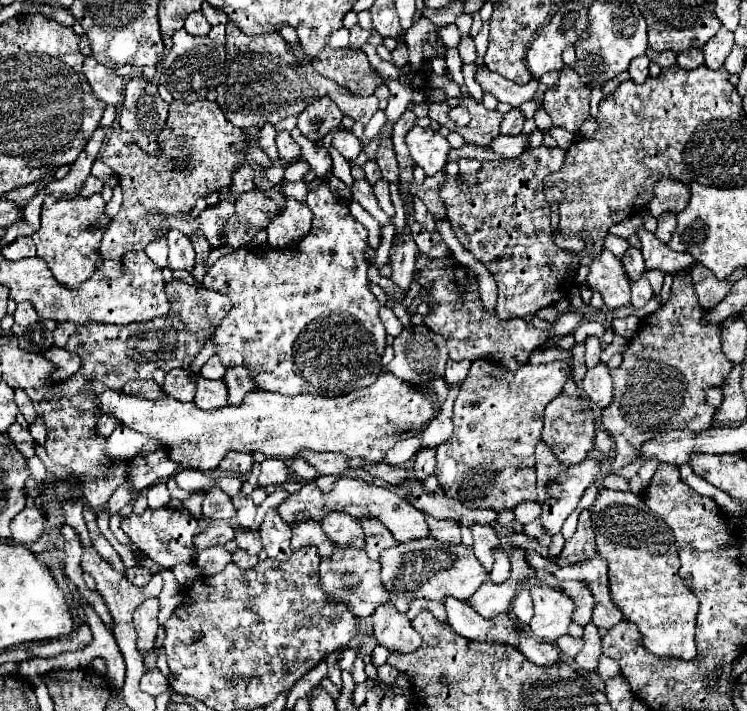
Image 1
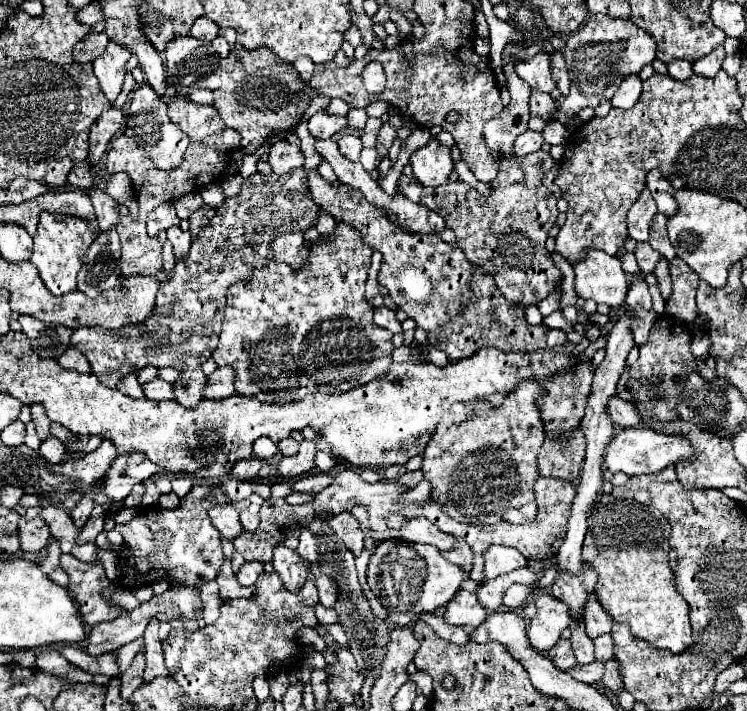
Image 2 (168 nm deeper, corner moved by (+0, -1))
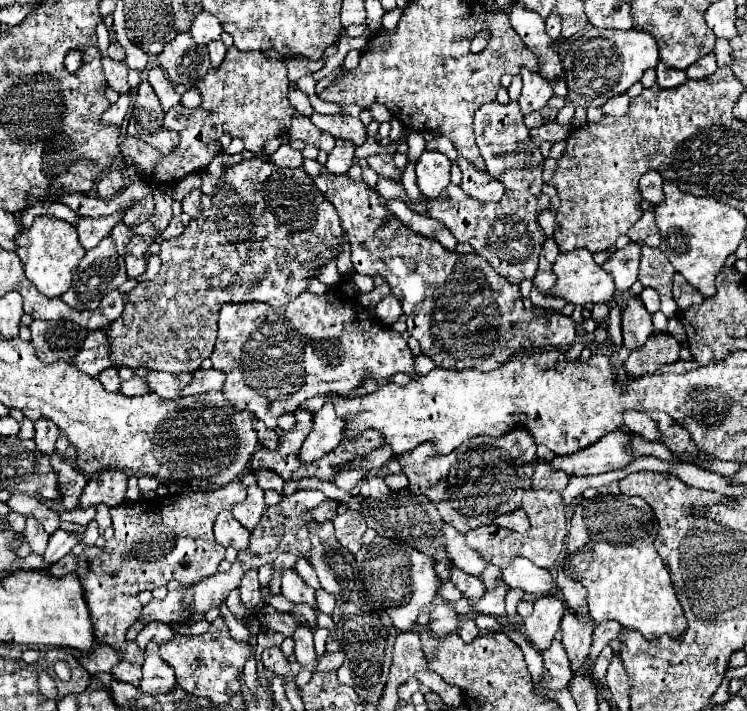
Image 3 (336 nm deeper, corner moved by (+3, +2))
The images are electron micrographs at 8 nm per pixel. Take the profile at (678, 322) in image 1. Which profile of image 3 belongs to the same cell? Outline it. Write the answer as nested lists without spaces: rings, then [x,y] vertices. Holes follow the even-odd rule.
[[[652,334],[648,342],[630,352],[630,358],[626,360],[624,368],[630,376],[644,376],[654,374],[660,366],[676,362],[680,356],[680,344],[668,336],[668,334]]]

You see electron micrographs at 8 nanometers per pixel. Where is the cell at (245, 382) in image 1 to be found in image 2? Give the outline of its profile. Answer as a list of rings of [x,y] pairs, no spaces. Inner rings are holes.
[[[219,367],[211,375],[207,375],[205,399],[221,401],[235,393],[235,371],[231,367]]]

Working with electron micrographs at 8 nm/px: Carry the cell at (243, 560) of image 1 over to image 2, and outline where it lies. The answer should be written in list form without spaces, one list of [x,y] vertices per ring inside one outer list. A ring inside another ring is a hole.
[[[245,561],[237,573],[237,581],[245,587],[251,587],[257,579],[257,575],[263,571],[263,563],[261,561]]]

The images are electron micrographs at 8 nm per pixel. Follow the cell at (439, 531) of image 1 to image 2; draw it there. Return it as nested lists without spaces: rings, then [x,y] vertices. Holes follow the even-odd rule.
[[[457,539],[457,547],[449,549],[449,551],[443,551],[443,557],[449,561],[449,563],[455,563],[459,565],[461,569],[465,571],[471,571],[471,563],[473,563],[473,551],[469,545],[461,543],[461,539]]]

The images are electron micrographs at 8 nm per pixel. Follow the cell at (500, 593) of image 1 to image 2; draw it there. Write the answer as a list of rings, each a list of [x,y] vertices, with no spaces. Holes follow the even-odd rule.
[[[459,591],[447,605],[445,621],[459,627],[479,627],[487,619],[489,611],[481,607],[473,591]]]

